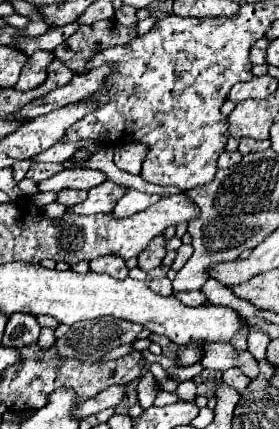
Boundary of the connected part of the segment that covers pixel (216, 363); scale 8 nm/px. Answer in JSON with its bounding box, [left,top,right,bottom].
[200,342,258,378]

